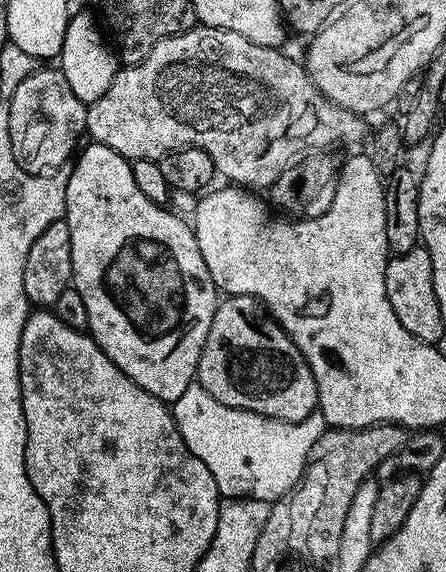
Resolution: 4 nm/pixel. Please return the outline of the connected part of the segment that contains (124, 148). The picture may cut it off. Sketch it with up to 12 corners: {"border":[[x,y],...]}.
{"border":[[196,25],[88,106],[128,161],[270,188],[369,135],[300,60]]}

